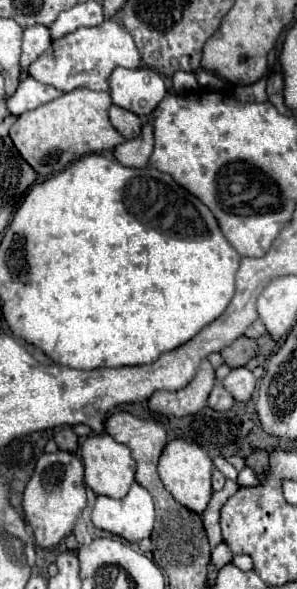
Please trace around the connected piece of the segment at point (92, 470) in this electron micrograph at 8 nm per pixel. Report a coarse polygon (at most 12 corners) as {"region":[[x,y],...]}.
{"region":[[109,434],[81,446],[85,484],[99,496],[123,498],[135,460]]}

